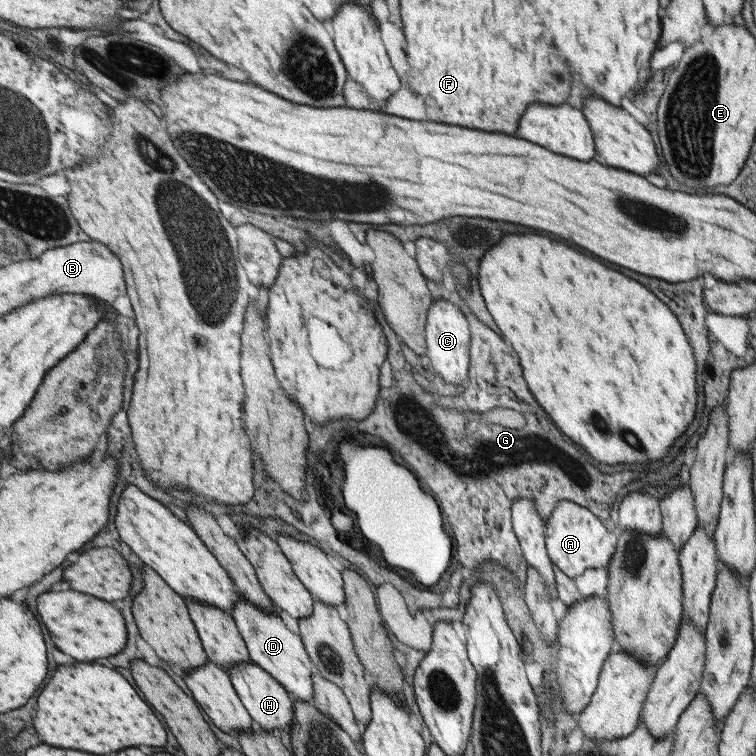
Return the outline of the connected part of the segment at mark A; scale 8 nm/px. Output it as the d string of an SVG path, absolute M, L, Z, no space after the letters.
M569 501L559 502L545 521L546 551L550 561L568 578L579 577L583 572L609 564L615 550L615 534L607 532L599 517L589 509Z

